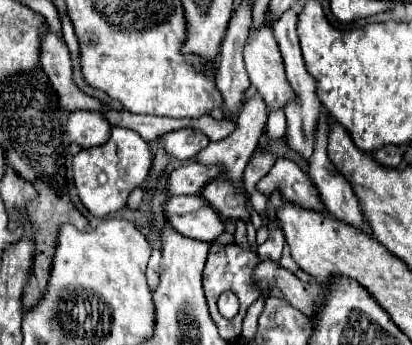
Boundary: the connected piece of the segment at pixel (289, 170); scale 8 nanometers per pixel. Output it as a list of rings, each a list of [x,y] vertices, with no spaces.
[[[278,159],[274,167],[268,171],[268,175],[264,175],[258,181],[258,191],[264,195],[270,195],[274,187],[282,187],[282,195],[286,195],[286,199],[290,199],[296,205],[314,211],[324,211],[316,187],[308,179],[308,175],[304,175],[304,171],[290,159]]]

